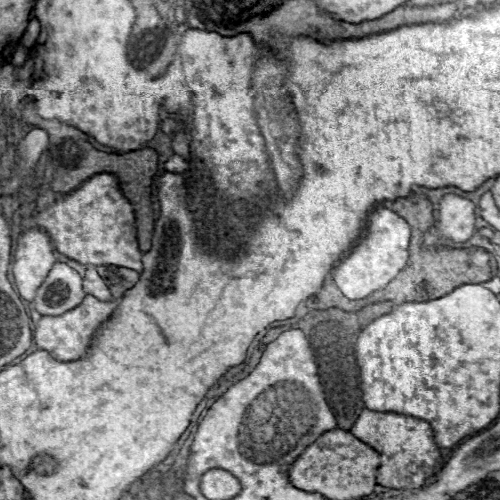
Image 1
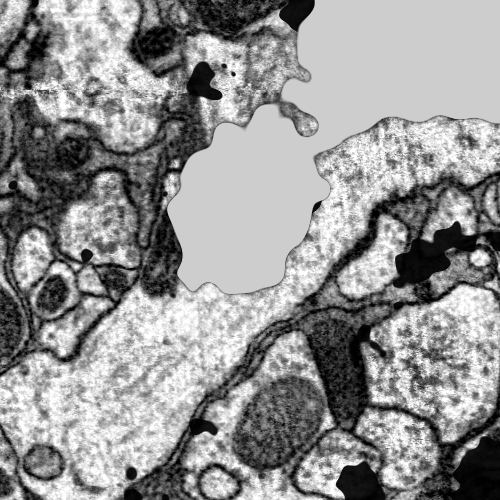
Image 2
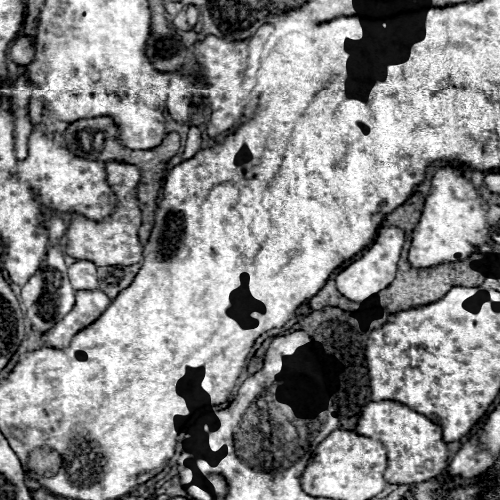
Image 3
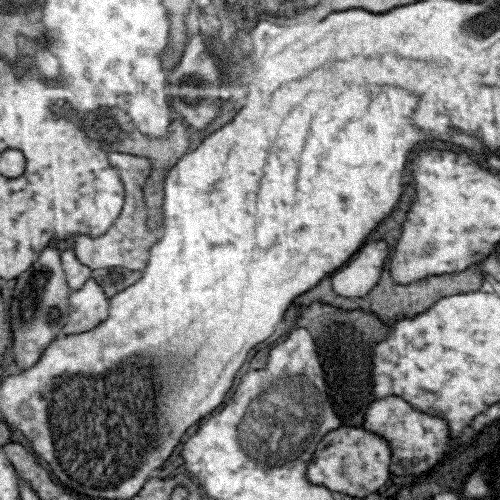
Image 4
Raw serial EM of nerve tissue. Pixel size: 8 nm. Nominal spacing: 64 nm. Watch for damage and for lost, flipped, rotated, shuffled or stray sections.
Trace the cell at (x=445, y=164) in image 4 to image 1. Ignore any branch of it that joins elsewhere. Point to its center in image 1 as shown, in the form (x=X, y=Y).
(x=456, y=221)

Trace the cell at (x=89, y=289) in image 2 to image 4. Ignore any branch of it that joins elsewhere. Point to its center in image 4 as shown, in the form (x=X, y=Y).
(x=77, y=274)

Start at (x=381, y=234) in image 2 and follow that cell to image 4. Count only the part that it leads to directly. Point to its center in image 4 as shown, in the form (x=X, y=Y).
(x=362, y=276)

